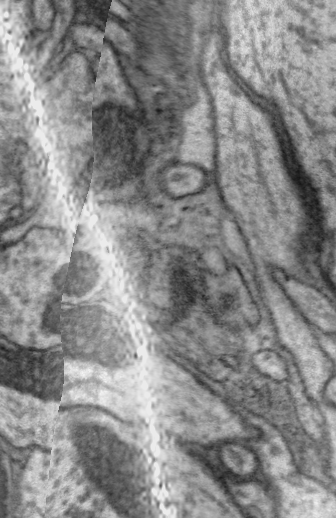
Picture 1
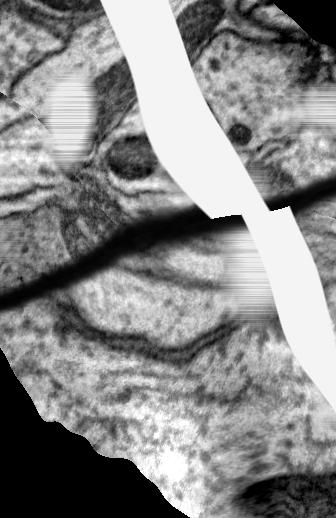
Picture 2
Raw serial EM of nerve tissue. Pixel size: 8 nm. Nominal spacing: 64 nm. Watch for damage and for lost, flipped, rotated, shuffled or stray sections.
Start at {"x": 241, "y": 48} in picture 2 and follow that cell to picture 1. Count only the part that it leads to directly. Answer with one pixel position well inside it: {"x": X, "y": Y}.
{"x": 29, "y": 291}

